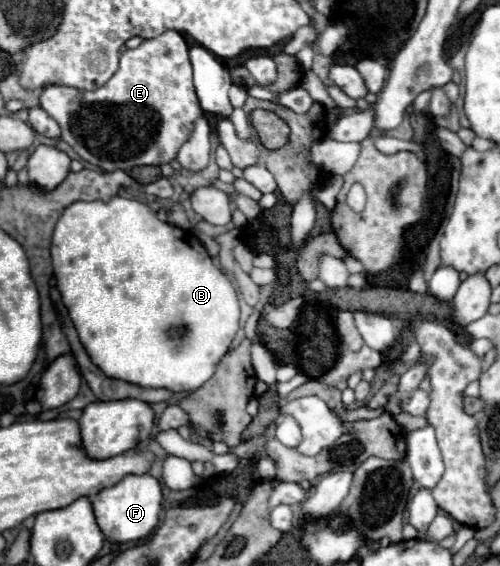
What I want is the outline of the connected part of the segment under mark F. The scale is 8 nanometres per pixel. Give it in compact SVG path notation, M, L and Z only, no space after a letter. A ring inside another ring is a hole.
M129 474L119 484L111 488L103 488L99 494L95 494L93 510L105 538L121 544L121 542L143 540L153 532L153 528L159 522L161 502L163 502L163 494L161 494L161 484L157 478L153 478L151 474L141 474L141 476Z

